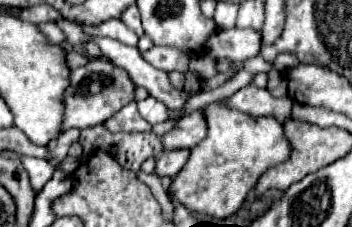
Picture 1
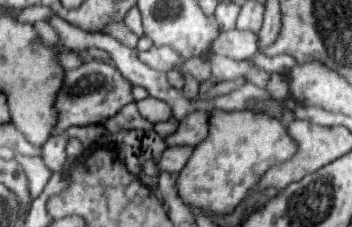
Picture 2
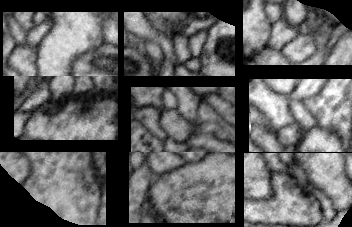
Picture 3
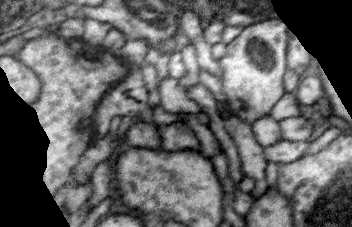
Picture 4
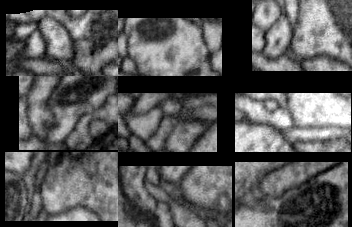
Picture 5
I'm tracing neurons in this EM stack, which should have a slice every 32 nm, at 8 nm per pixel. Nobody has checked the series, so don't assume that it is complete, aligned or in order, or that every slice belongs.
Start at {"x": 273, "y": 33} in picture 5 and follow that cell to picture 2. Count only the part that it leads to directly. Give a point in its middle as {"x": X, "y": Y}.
{"x": 268, "y": 34}

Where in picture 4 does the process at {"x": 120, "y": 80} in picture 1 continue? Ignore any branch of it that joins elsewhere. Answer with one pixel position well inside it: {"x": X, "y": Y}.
{"x": 138, "y": 13}

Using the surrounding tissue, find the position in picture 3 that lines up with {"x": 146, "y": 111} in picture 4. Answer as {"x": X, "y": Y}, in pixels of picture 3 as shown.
{"x": 161, "y": 151}

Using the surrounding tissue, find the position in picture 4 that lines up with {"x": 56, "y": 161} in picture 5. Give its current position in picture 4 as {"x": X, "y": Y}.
{"x": 66, "y": 34}

